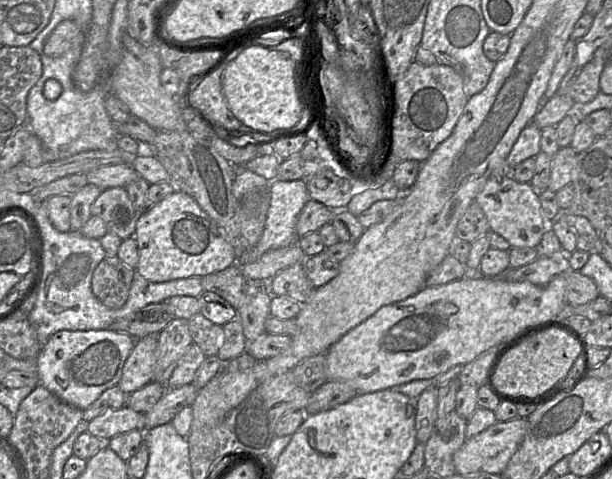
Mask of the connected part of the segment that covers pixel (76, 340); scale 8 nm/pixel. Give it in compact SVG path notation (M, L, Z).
M110 329L58 331L42 345L36 357L40 385L64 402L85 410L106 389L118 386L135 342L129 334Z

